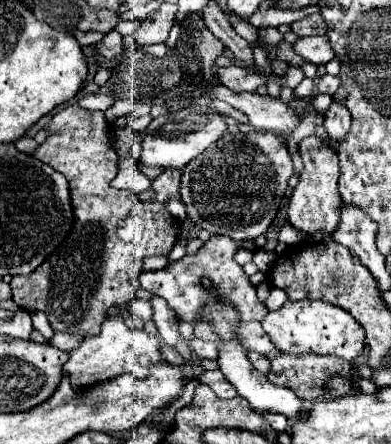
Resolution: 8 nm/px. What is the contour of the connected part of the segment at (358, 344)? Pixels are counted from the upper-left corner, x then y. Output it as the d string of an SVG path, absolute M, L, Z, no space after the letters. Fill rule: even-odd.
M286 301L280 309L270 311L262 321L264 331L282 353L316 353L336 355L346 361L356 361L364 353L366 331L358 321L342 307L334 307L326 301Z

